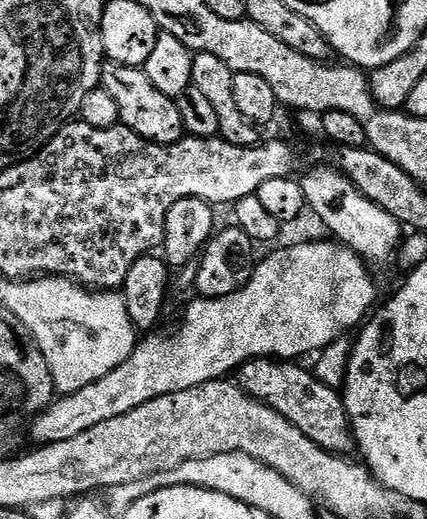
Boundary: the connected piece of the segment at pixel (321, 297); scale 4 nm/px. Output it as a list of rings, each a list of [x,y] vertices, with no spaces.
[[[331,242],[332,244],[292,244],[289,248],[280,248],[277,252],[272,252],[268,257],[261,259],[257,263],[254,274],[250,278],[250,282],[242,290],[238,290],[234,294],[230,294],[226,298],[218,298],[217,300],[205,300],[196,298],[196,301],[189,306],[184,312],[184,321],[177,326],[176,332],[172,332],[169,336],[152,336],[156,334],[148,334],[148,336],[137,343],[136,348],[130,354],[130,358],[126,358],[126,362],[122,362],[122,366],[118,366],[118,370],[114,370],[110,374],[106,374],[106,378],[98,378],[98,382],[90,382],[90,386],[86,386],[82,390],[78,390],[69,396],[61,395],[59,398],[53,399],[45,412],[40,413],[35,417],[30,424],[32,428],[32,444],[43,446],[53,444],[54,442],[66,442],[66,438],[78,438],[78,434],[82,434],[82,430],[90,430],[90,426],[98,426],[98,422],[110,422],[110,418],[118,418],[122,414],[130,414],[130,410],[138,410],[138,406],[146,406],[146,402],[150,402],[159,396],[166,394],[174,394],[182,390],[190,390],[194,386],[202,386],[211,380],[223,380],[229,374],[235,373],[239,368],[247,362],[247,360],[258,360],[261,358],[275,358],[285,362],[296,362],[301,358],[299,356],[311,357],[326,346],[330,346],[330,342],[341,339],[348,331],[359,329],[361,325],[367,321],[370,313],[377,307],[378,299],[376,300],[376,284],[372,281],[372,276],[369,265],[357,254],[353,248],[346,248],[339,242]]]

